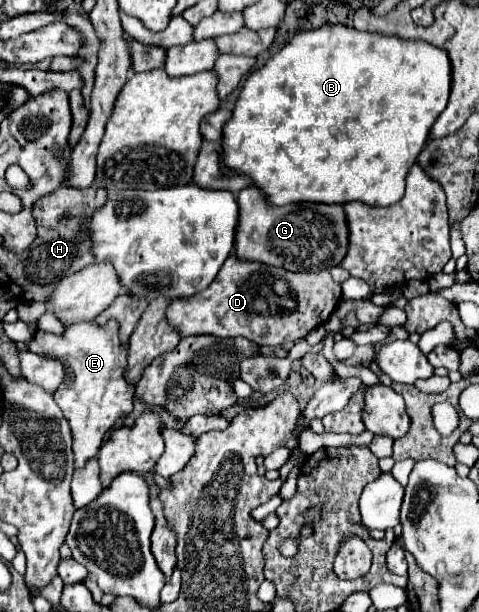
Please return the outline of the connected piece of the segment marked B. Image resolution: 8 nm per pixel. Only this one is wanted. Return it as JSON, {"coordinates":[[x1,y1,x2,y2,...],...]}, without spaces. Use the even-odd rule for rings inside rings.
{"coordinates":[[322,25,320,29,312,29,306,33,298,33,292,41,280,49,264,67,250,73,246,83,240,89,230,121,226,121,222,129,222,161,224,165,252,179,252,185,262,191,264,199,272,207,290,205,290,203,350,203,360,201,372,207,390,207,398,203,404,195,404,177,408,169,416,163,422,147,428,141,430,127,438,119,438,115,446,109,450,95,450,59,446,51,438,47,430,47,428,43,406,43,404,39,390,39,382,35,366,35,362,31,344,27,344,25]]}

